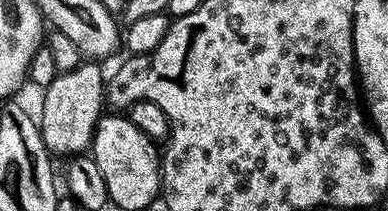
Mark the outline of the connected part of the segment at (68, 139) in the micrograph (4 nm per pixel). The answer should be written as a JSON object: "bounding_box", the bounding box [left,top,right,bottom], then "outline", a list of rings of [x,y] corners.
{"bounding_box":[39,61,103,157],"outline":[[[82,61],[70,71],[57,73],[44,88],[39,126],[45,150],[54,156],[77,157],[90,150],[93,134],[97,131],[97,124],[103,115],[103,75],[101,79],[101,71],[97,67],[100,66],[96,62]]]}

